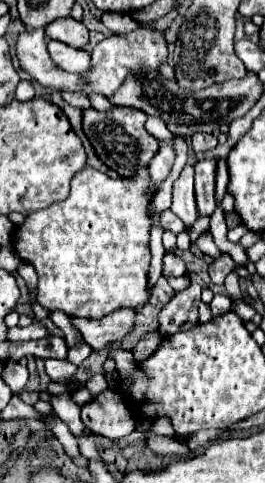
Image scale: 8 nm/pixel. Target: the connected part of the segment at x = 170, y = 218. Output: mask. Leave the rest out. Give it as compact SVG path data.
M170 209L160 215L160 223L162 223L164 229L168 229L168 231L172 231L172 233L176 233L176 235L178 235L180 231L184 231L184 223L182 223Z

